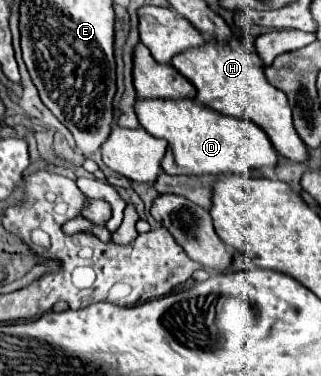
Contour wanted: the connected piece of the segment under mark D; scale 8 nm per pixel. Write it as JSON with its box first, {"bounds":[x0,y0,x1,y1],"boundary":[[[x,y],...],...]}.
{"bounds":[135,99,279,175],"boundary":[[[139,99],[135,111],[141,127],[153,137],[161,137],[169,143],[161,167],[169,175],[223,175],[223,173],[247,173],[251,169],[273,169],[279,155],[269,141],[267,133],[259,125],[247,119],[227,117],[203,107],[197,99],[163,101],[163,99]]]}

